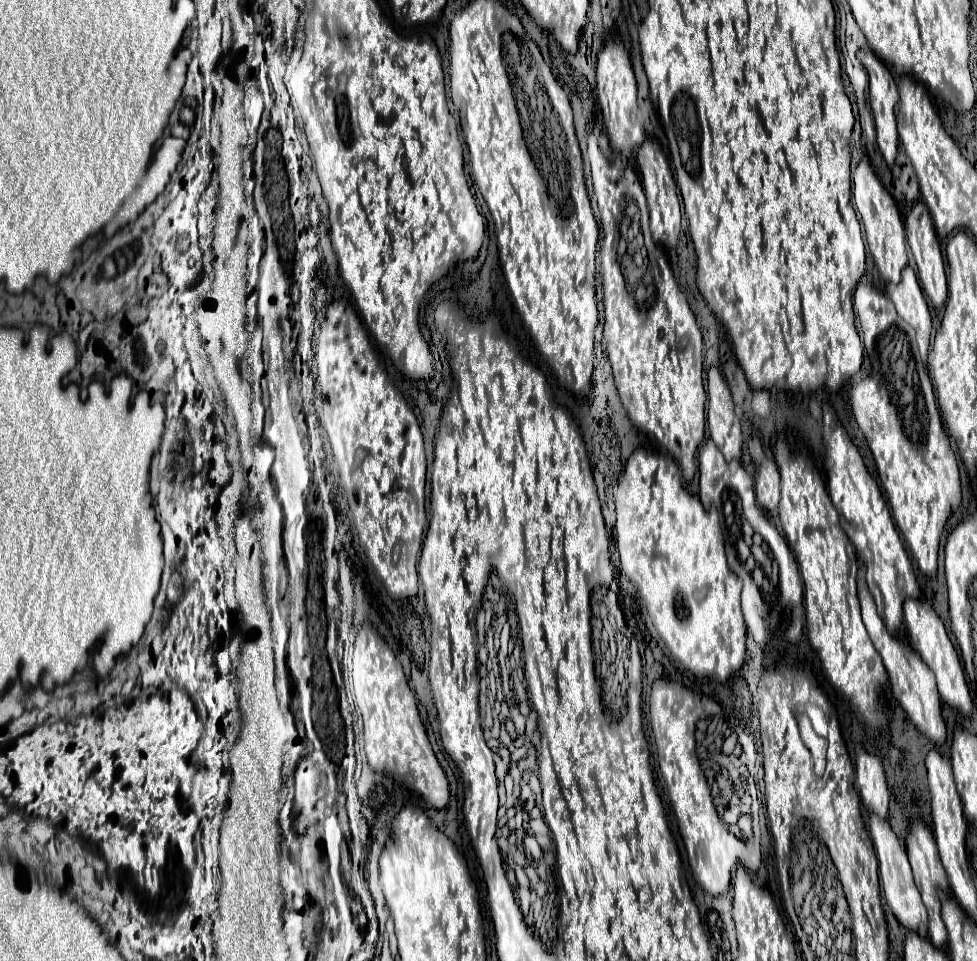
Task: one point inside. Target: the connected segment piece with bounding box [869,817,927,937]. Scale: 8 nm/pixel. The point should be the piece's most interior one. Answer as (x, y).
(894, 869)

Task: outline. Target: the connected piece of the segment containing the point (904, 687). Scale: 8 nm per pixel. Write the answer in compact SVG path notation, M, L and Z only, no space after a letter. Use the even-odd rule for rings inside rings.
M859 561L859 601L861 601L863 623L865 623L865 627L869 631L869 637L873 641L875 649L879 651L879 655L883 659L883 665L887 669L893 697L903 707L903 711L907 713L911 723L923 735L927 735L931 741L941 745L945 741L945 723L941 719L941 699L939 699L939 693L937 693L935 677L933 677L931 669L925 665L925 661L921 661L921 657L917 657L917 653L911 649L911 645L905 637L893 637L893 633L889 633L885 629L885 623L881 621L881 617L877 613L877 605L873 605L873 595L869 593L867 585L865 585L865 561Z

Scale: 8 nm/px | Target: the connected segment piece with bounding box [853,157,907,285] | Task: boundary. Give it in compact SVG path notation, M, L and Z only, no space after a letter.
M863 157L861 163L857 165L853 173L853 199L855 199L855 209L863 219L869 251L875 259L875 265L879 267L881 279L887 283L899 283L901 281L901 271L907 265L907 251L905 251L905 227L901 221L901 213L889 195L889 191L883 187L879 181L875 169L871 167L869 157Z

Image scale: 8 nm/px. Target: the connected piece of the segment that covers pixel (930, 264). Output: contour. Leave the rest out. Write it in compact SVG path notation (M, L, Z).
M917 201L907 215L907 241L919 267L919 281L933 307L943 307L947 301L947 277L933 219L923 201Z

